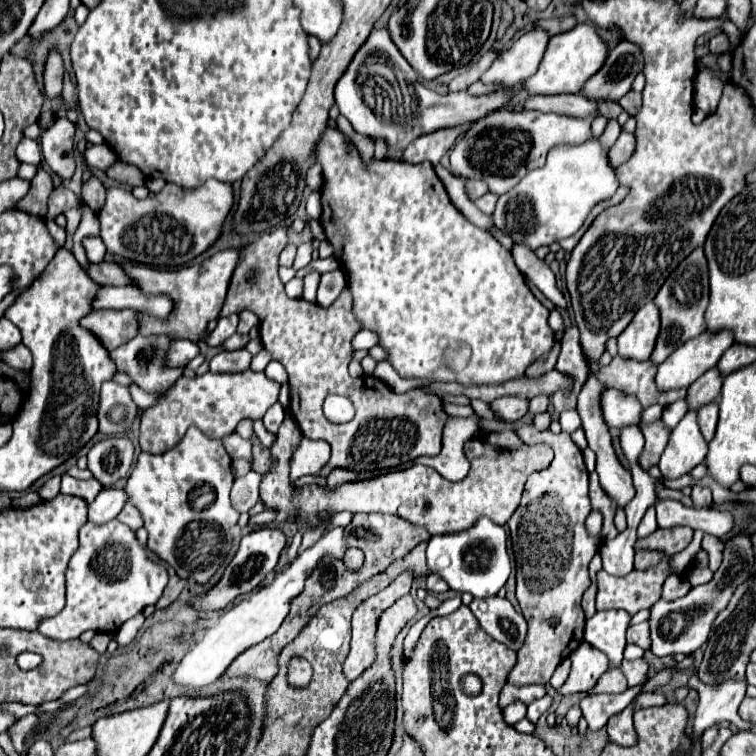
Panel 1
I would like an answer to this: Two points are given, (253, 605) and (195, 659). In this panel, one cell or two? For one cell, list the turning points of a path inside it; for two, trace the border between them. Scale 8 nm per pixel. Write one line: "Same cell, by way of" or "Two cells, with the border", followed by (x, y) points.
Same cell, by way of (225, 637)

